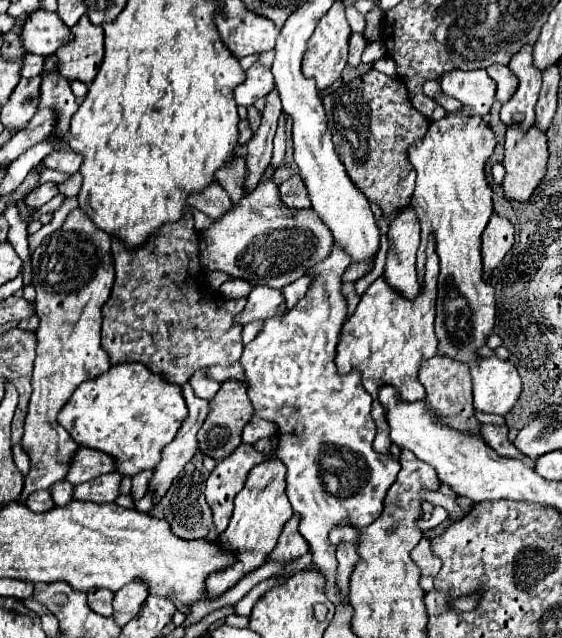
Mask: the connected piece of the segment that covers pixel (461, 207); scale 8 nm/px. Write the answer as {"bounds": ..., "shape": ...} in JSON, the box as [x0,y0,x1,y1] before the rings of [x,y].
{"bounds":[409,111,495,363],"shape":[[[461,111],[447,113],[443,119],[433,121],[425,137],[409,147],[409,163],[417,171],[415,191],[411,197],[411,207],[415,209],[419,223],[421,223],[421,237],[419,253],[417,253],[417,273],[419,283],[423,281],[424,264],[429,233],[437,239],[437,255],[441,261],[439,273],[439,297],[437,297],[437,319],[435,319],[435,333],[439,339],[439,355],[469,363],[477,359],[479,347],[485,345],[485,339],[491,335],[495,323],[495,289],[483,279],[483,263],[481,263],[481,233],[493,213],[491,203],[491,187],[485,179],[485,163],[495,147],[495,135],[491,127],[475,115]]]}

